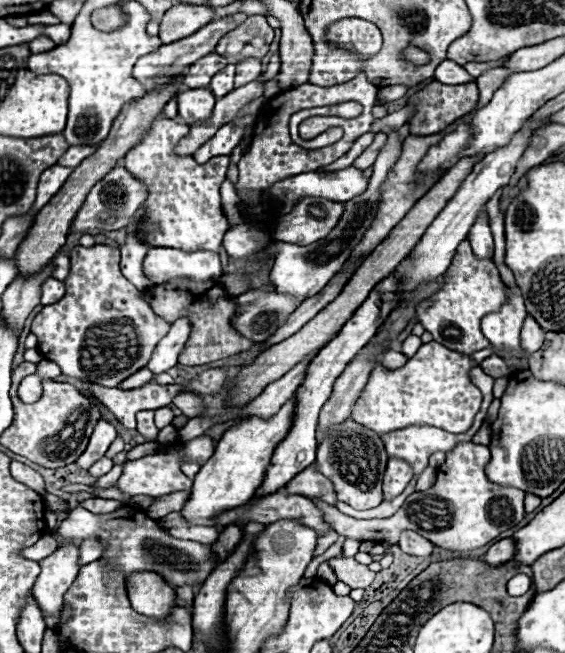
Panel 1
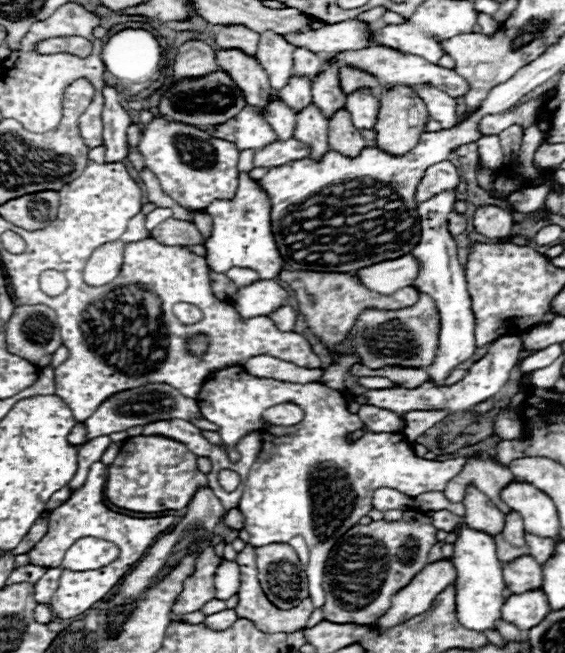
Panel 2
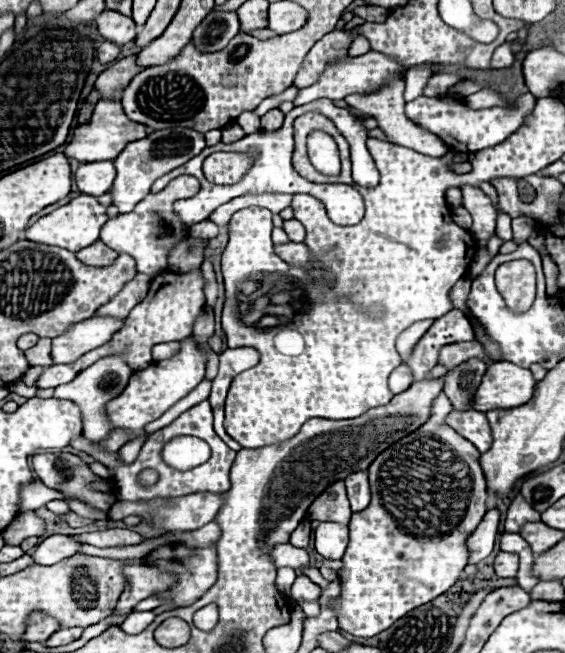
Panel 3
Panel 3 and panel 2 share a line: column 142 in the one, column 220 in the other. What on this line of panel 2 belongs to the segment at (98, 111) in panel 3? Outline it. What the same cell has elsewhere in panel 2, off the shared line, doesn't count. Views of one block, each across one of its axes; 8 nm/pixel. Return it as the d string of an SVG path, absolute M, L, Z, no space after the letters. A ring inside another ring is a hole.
M246 106L246 110L238 114L238 118L232 118L230 122L216 126L214 136L234 142L240 150L246 150L246 148L260 150L278 140L276 132L266 122L262 110L252 108L252 106Z

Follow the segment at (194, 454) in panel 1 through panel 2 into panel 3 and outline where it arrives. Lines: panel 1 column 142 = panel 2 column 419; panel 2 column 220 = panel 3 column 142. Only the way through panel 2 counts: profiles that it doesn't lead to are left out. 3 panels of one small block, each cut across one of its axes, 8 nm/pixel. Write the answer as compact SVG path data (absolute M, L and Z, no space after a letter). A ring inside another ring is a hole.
M192 336L184 338L182 342L182 350L178 356L170 358L170 360L160 360L160 362L152 362L146 370L136 370L130 376L130 382L124 390L124 394L120 394L118 398L110 400L104 406L104 412L110 420L110 424L114 428L124 428L128 430L128 442L144 436L144 426L156 418L160 418L170 406L174 406L180 398L188 396L202 380L204 380L204 352L196 346L196 342L192 340Z

